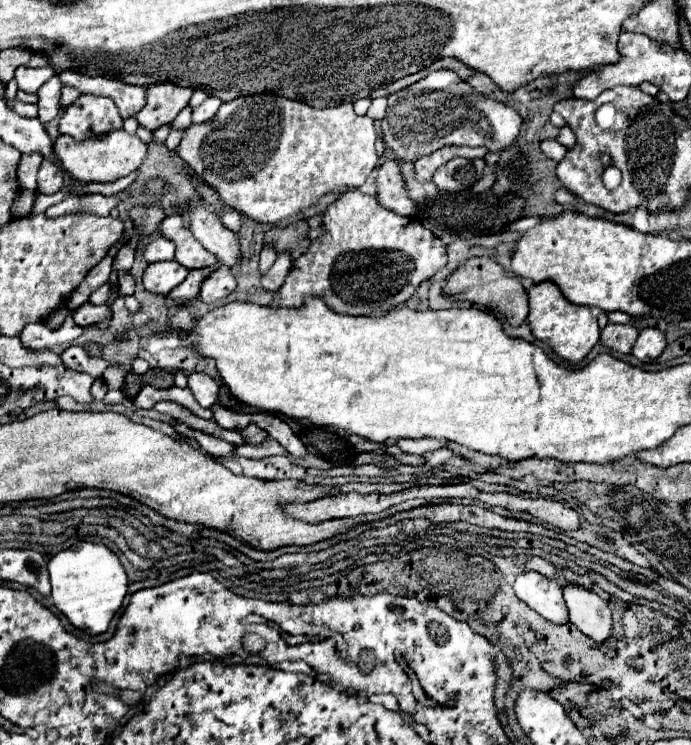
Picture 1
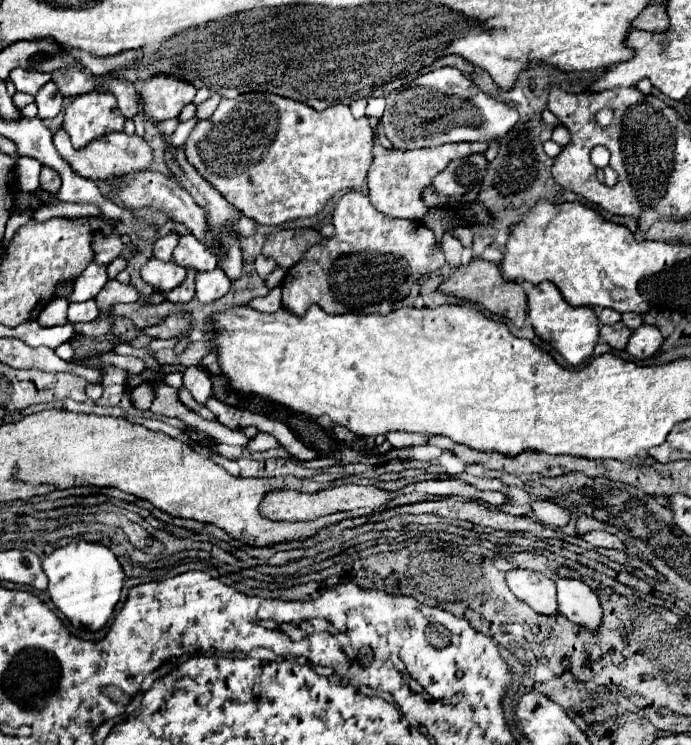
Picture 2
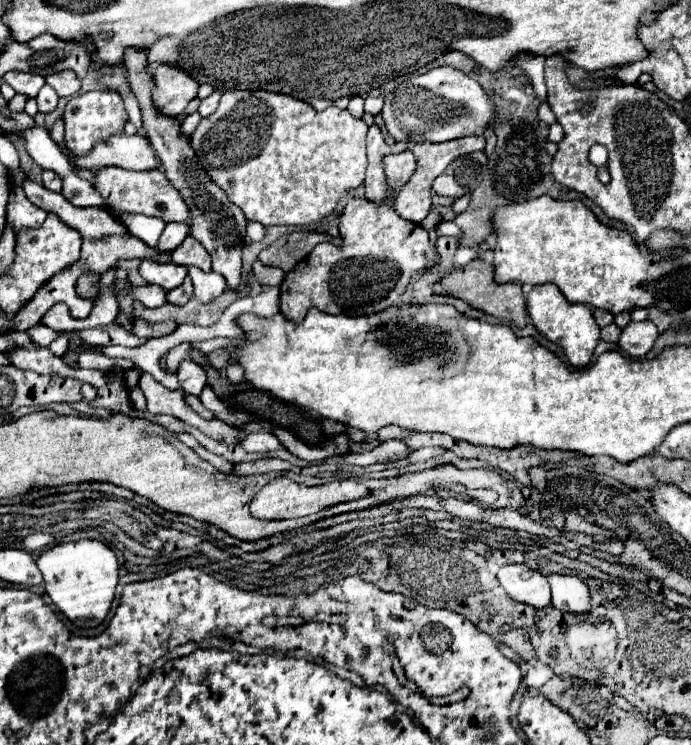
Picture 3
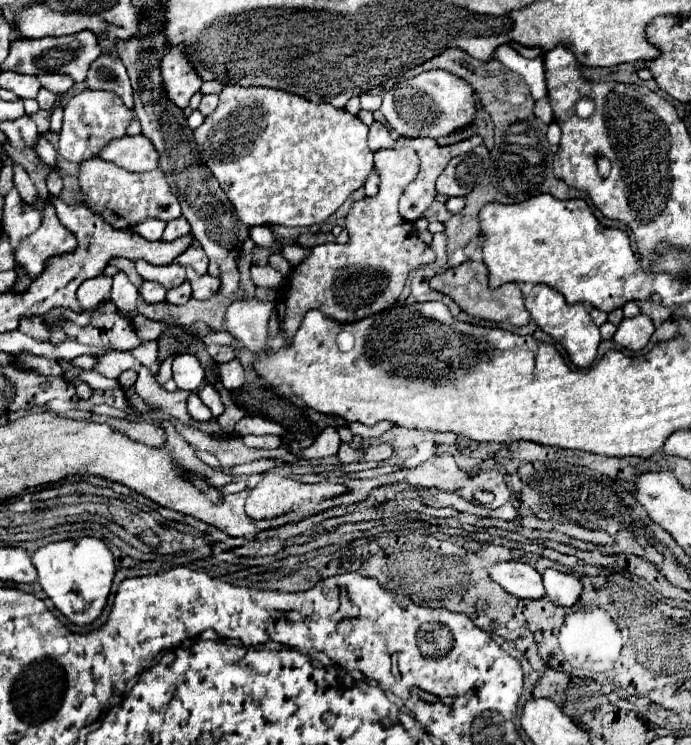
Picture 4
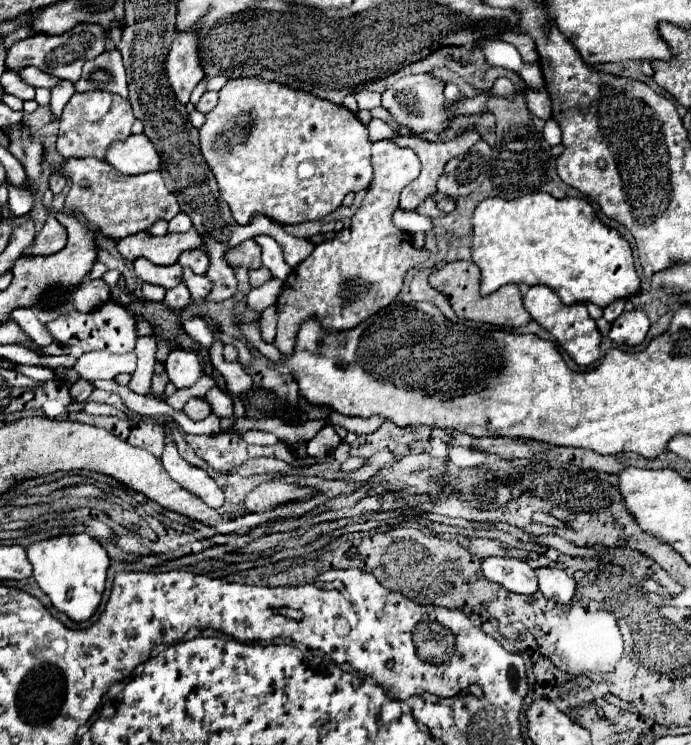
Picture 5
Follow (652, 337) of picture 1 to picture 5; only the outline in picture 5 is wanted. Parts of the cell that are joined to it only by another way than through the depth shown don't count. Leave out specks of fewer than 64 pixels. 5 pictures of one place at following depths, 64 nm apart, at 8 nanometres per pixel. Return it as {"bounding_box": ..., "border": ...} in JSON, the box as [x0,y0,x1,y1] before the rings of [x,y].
{"bounding_box":[608,310,650,346],"border":[[[632,310],[632,312],[624,312],[612,324],[612,330],[610,330],[608,338],[618,342],[618,344],[640,346],[644,342],[644,338],[648,336],[648,330],[650,330],[648,316],[640,310]]]}

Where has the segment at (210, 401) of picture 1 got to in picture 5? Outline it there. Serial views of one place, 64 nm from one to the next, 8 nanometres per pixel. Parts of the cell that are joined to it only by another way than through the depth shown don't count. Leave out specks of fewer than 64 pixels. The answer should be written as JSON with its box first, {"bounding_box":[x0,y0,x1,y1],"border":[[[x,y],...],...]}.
{"bounding_box":[166,350,202,388],"border":[[[174,350],[166,360],[166,372],[176,388],[190,388],[202,376],[198,356],[186,350]]]}

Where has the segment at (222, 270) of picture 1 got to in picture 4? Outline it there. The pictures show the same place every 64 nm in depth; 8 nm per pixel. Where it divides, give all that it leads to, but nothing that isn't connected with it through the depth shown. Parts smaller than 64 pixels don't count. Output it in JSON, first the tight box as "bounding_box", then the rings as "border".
{"bounding_box":[186,268,220,300],"border":[[[186,268],[188,282],[192,284],[192,296],[196,300],[208,300],[220,290],[220,278],[210,274],[198,274],[194,268]]]}

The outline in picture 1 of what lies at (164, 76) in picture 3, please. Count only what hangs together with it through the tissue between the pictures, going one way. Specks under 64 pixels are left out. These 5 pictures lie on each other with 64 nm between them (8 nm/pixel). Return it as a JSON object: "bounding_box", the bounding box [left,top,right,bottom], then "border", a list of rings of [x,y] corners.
{"bounding_box":[136,84,194,132],"border":[[[154,84],[148,88],[148,104],[136,114],[136,122],[154,132],[164,124],[170,124],[180,110],[188,104],[194,90],[180,88],[174,84]]]}

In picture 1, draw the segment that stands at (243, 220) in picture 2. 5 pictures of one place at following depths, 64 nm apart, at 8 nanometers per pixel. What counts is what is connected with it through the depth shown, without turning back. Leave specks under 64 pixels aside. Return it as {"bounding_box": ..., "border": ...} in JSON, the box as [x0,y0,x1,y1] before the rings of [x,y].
{"bounding_box":[218,211,242,233],"border":[[[223,211],[218,213],[221,223],[235,233],[241,230],[242,216],[238,212]]]}

